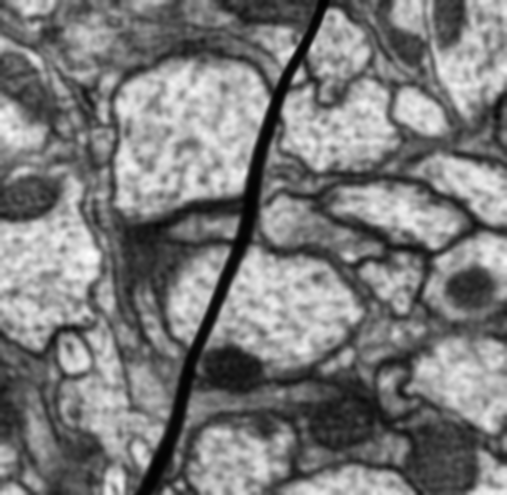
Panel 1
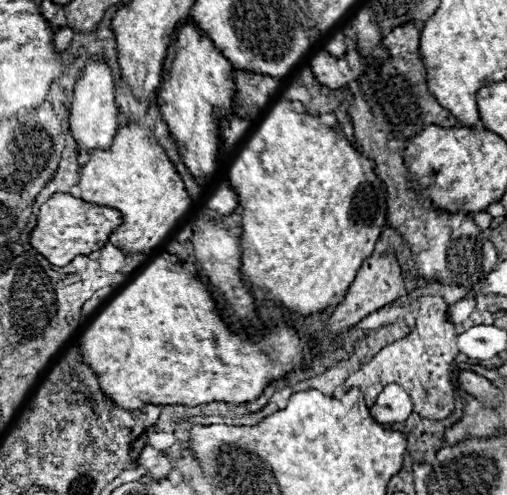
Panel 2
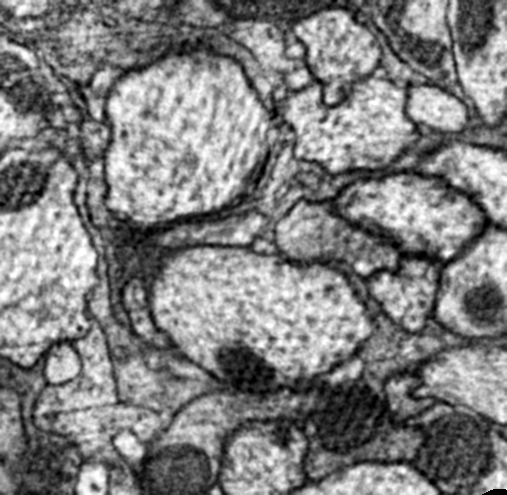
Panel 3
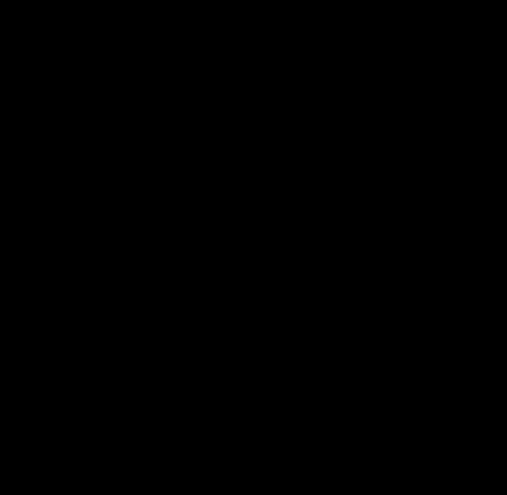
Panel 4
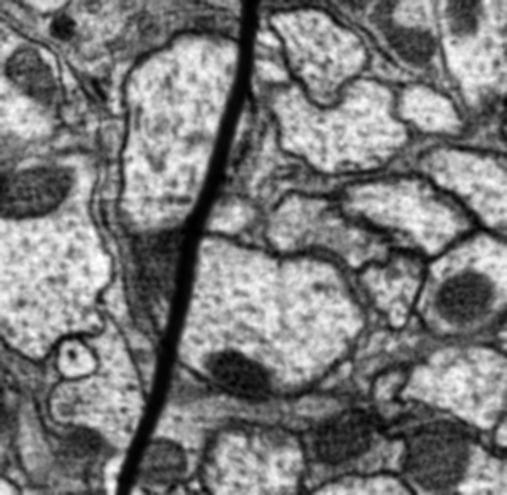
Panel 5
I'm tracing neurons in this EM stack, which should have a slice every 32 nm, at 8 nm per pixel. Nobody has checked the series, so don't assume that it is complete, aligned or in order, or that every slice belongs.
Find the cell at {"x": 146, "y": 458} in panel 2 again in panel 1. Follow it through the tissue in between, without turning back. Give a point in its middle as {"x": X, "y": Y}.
{"x": 66, "y": 124}

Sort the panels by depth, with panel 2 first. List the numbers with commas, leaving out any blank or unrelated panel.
2, 5, 1, 3

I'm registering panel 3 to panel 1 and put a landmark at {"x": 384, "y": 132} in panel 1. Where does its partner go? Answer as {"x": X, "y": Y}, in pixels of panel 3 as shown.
{"x": 400, "y": 129}

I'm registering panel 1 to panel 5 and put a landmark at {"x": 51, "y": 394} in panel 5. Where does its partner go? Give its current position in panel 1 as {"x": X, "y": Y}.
{"x": 57, "y": 394}

